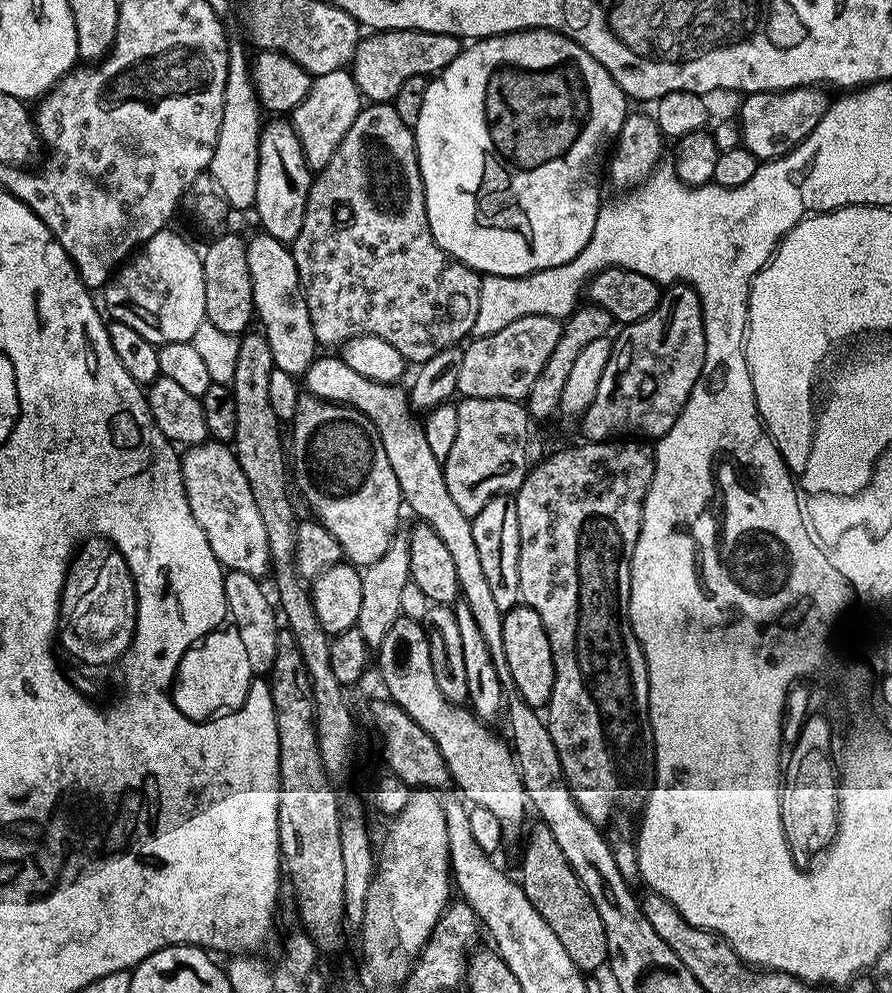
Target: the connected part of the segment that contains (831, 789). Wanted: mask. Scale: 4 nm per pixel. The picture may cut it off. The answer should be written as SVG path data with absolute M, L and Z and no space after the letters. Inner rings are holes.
M824 714L810 715L799 725L798 735L791 745L792 753L787 753L782 768L780 784L780 821L784 831L784 841L790 854L798 861L800 869L807 868L812 858L830 846L840 825L840 786L838 783L838 764L832 756L834 731Z

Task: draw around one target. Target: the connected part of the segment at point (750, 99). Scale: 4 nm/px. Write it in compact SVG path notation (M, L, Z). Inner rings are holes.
M819 87L791 88L785 92L749 92L740 104L740 139L742 147L750 150L761 162L776 160L795 150L822 122L830 103L827 91Z

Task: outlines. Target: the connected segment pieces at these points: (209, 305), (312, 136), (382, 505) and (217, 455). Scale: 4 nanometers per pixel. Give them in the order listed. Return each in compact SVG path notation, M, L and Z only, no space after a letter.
M220 234L208 249L203 249L204 277L206 278L206 320L226 330L226 334L239 337L249 331L254 320L250 266L246 260L248 246L245 237Z
M348 68L330 70L330 74L313 79L310 94L306 94L290 114L292 129L302 142L302 154L309 168L319 170L334 158L338 146L342 146L342 138L346 138L346 130L354 126L354 118L358 118L361 107L361 94Z
M305 395L296 417L290 421L290 428L290 472L295 487L296 484L300 487L305 502L312 507L311 515L324 524L334 538L338 538L341 553L353 565L367 566L378 562L401 527L402 497L398 478L394 478L394 466L390 466L390 458L386 458L386 450L374 422L344 404L331 404L328 400Z
M205 442L193 444L183 453L180 469L184 479L186 498L190 502L190 510L202 526L206 534L206 542L210 542L210 550L214 550L214 558L229 572L241 572L257 578L269 575L272 559L270 546L266 538L266 526L262 526L262 514L258 514L258 502L254 502L254 494L250 494L250 482L246 482L246 474L242 474L242 466L238 462L235 451L227 443Z

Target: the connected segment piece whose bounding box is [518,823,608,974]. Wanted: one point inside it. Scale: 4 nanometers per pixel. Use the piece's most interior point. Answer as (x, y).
(549, 881)

